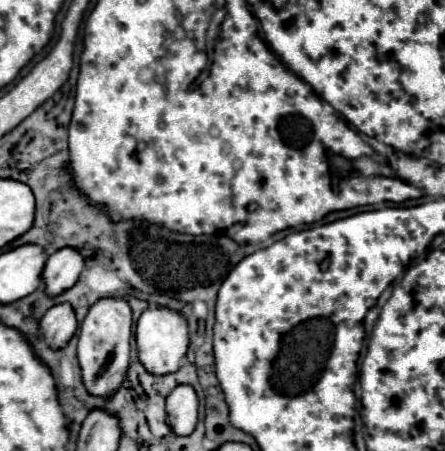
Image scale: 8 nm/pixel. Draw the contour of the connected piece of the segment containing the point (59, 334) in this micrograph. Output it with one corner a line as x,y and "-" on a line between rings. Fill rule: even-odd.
63,302
63,304
55,304
53,308
49,308
47,314
43,316
41,330
49,346
59,348
65,342
69,342
77,330
77,318
75,318
75,310
71,308
71,304

